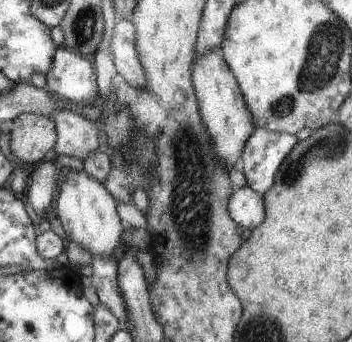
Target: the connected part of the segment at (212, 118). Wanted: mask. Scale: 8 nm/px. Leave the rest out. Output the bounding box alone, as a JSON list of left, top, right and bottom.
[191,49,253,171]

